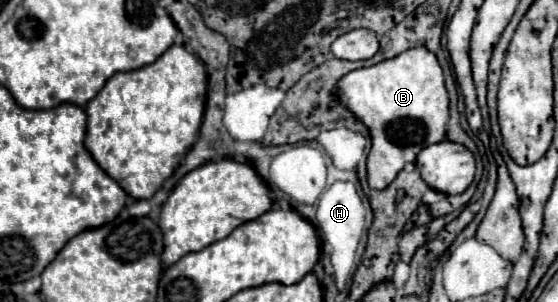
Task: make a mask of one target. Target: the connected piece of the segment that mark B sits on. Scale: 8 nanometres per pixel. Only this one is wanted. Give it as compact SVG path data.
M409 48L395 58L383 60L375 66L351 70L337 82L337 100L353 112L353 116L363 122L369 130L371 136L371 150L367 156L367 182L375 190L387 188L397 172L409 164L415 162L417 154L435 142L441 142L445 138L447 130L447 120L449 120L449 94L445 90L445 80L443 80L443 70L435 58L433 52L427 48Z

